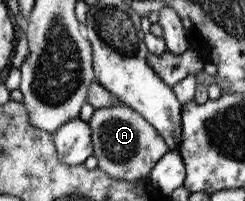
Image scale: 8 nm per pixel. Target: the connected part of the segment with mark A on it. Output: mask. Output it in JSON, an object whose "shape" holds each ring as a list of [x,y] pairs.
{"shape":[[[121,101],[94,109],[88,125],[96,168],[114,179],[133,182],[147,178],[153,165],[168,151],[159,133],[138,112]]]}

